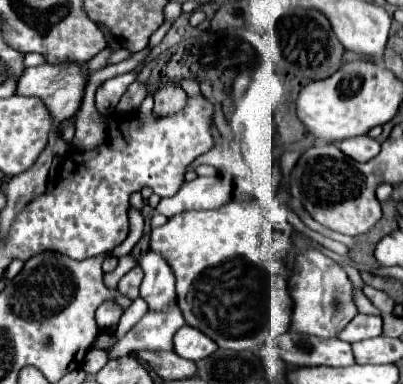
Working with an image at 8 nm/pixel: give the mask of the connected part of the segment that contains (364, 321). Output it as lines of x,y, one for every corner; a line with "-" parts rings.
359,314
347,324
347,328
343,332
339,332
339,338
353,344
353,342
361,342
361,340
367,340
367,338
375,338
379,334
383,334
381,316

